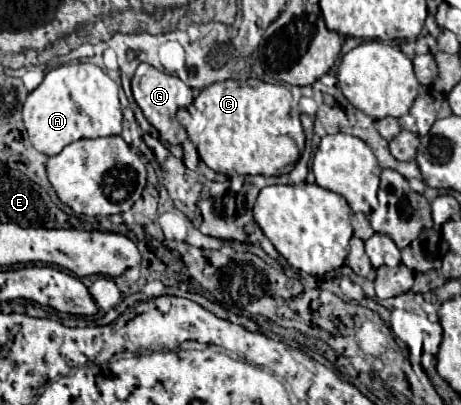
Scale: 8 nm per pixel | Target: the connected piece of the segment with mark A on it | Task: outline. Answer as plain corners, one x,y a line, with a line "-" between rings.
94,63
54,67
28,95
22,109
22,119
32,147
48,157
58,155
68,143
78,139
120,135
122,109
118,101
118,85

